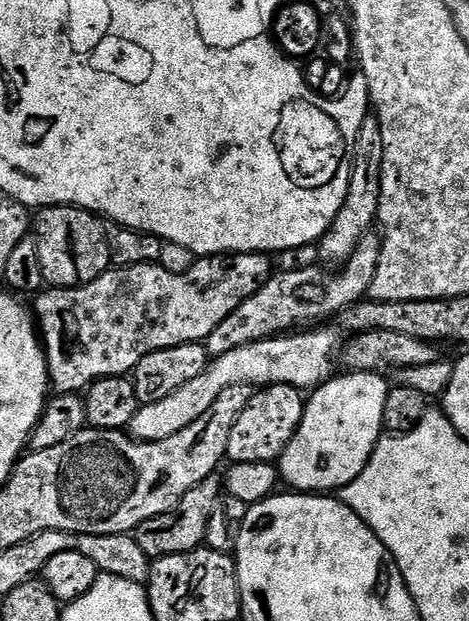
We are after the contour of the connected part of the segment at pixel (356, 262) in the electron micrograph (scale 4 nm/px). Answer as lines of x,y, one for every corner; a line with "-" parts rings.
371,234
360,238
360,246
352,254
352,258
337,270
326,266
318,268
298,268
295,272
282,272
271,275
264,287
252,294
212,334
204,341
206,352
211,358
228,354
230,350
240,350
240,346
248,346
257,340
269,340
270,337
289,333
299,326
310,326
313,320
322,322
325,316
337,317
354,304
367,299
372,286
372,278
376,278
376,266
380,266
382,250
381,235

